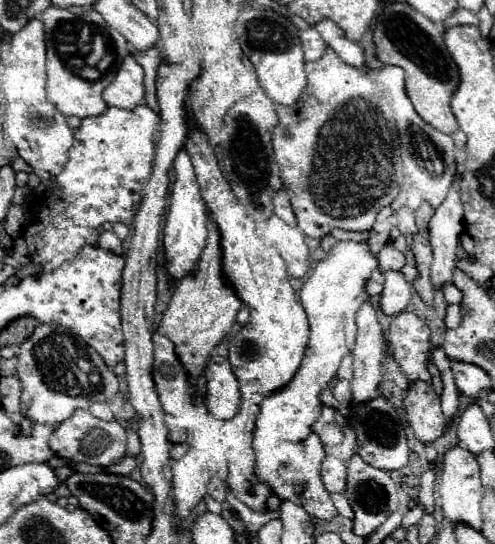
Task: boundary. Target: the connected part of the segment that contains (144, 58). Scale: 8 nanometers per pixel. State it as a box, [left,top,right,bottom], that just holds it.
[134,47,160,113]

